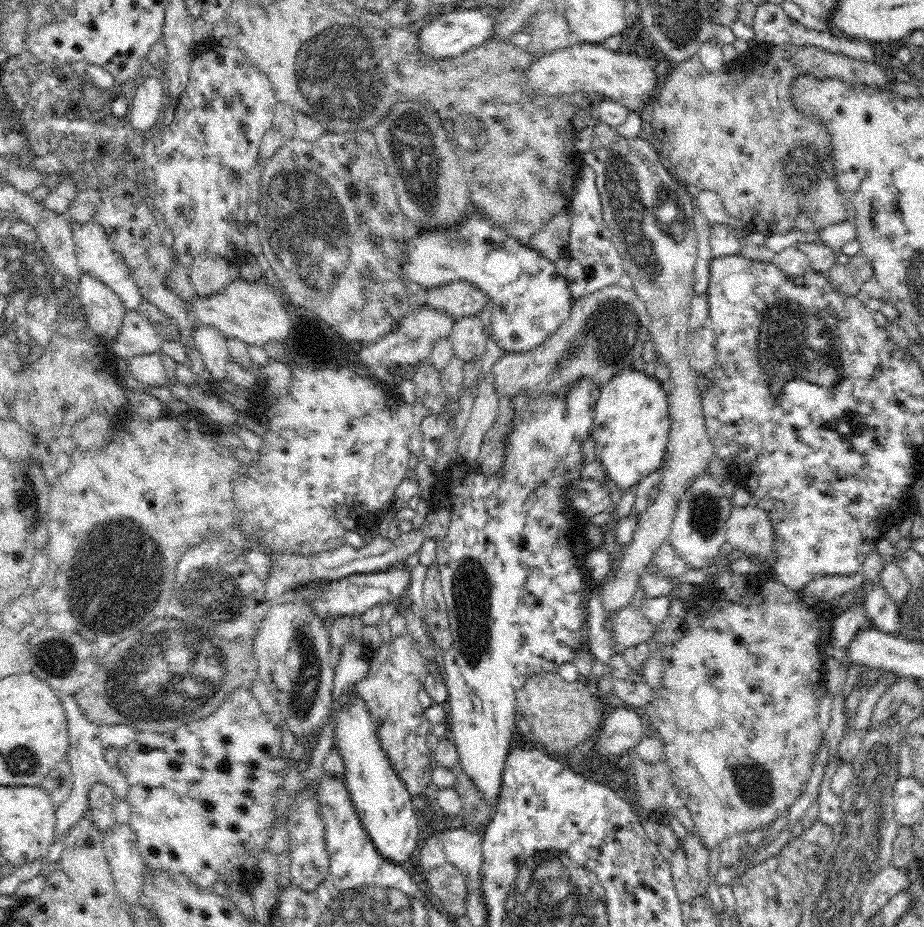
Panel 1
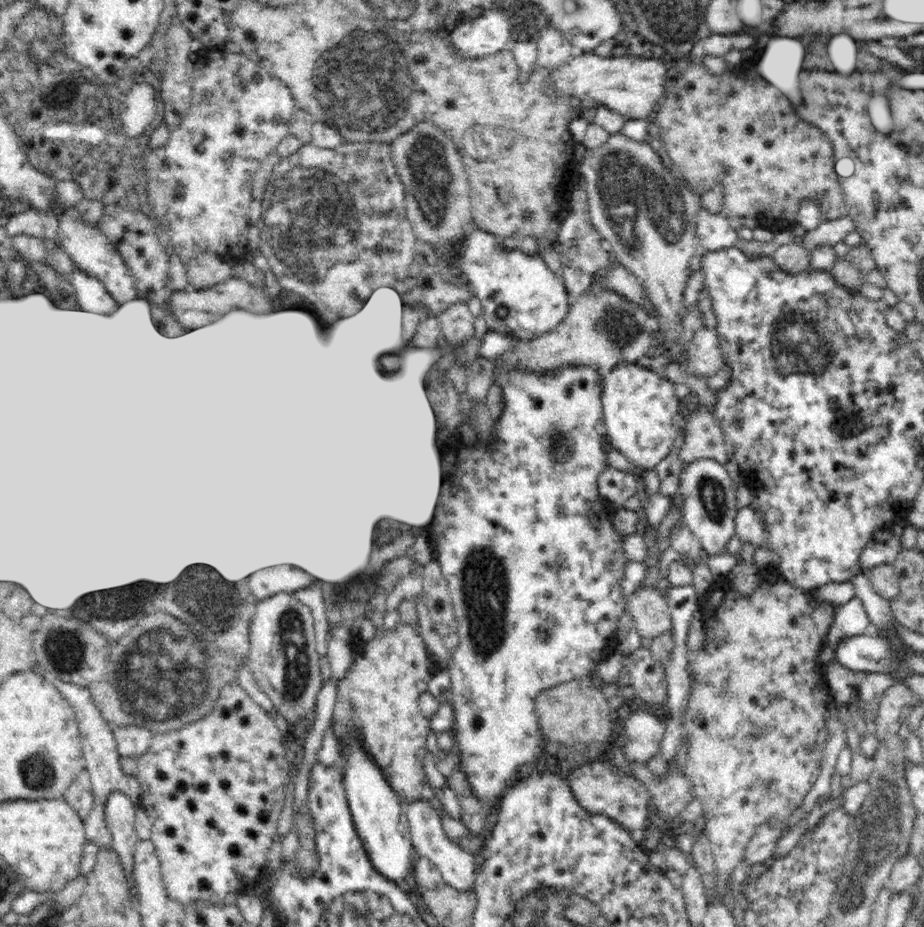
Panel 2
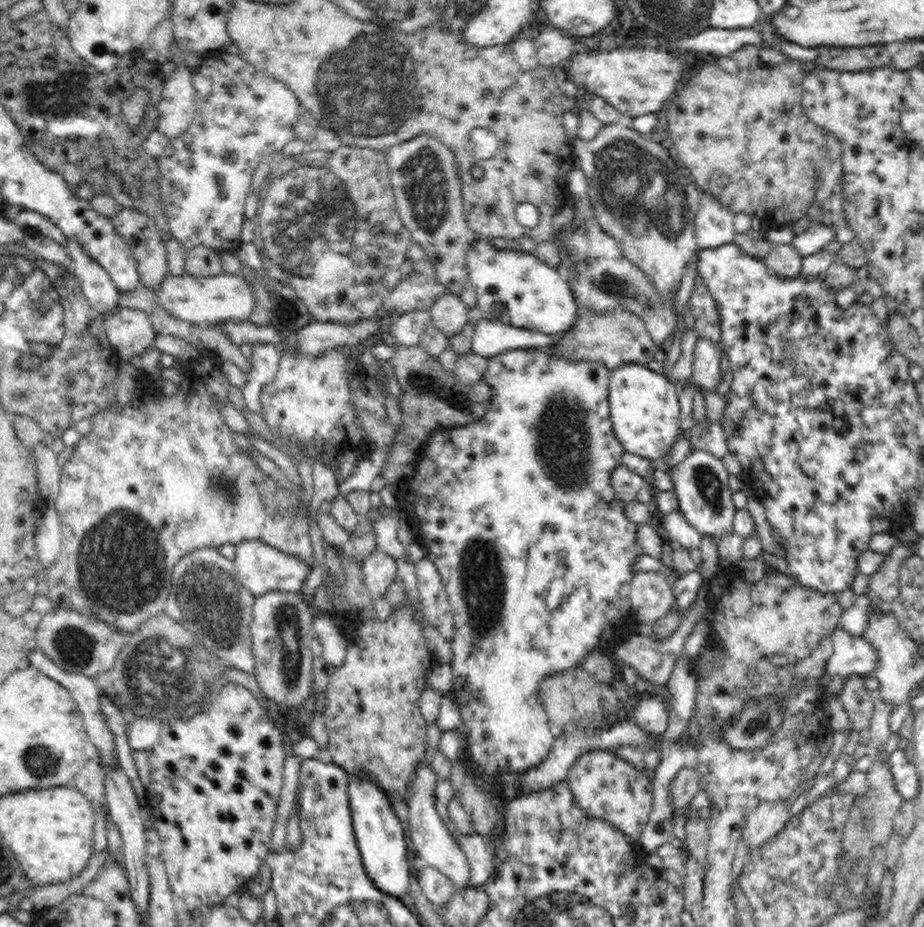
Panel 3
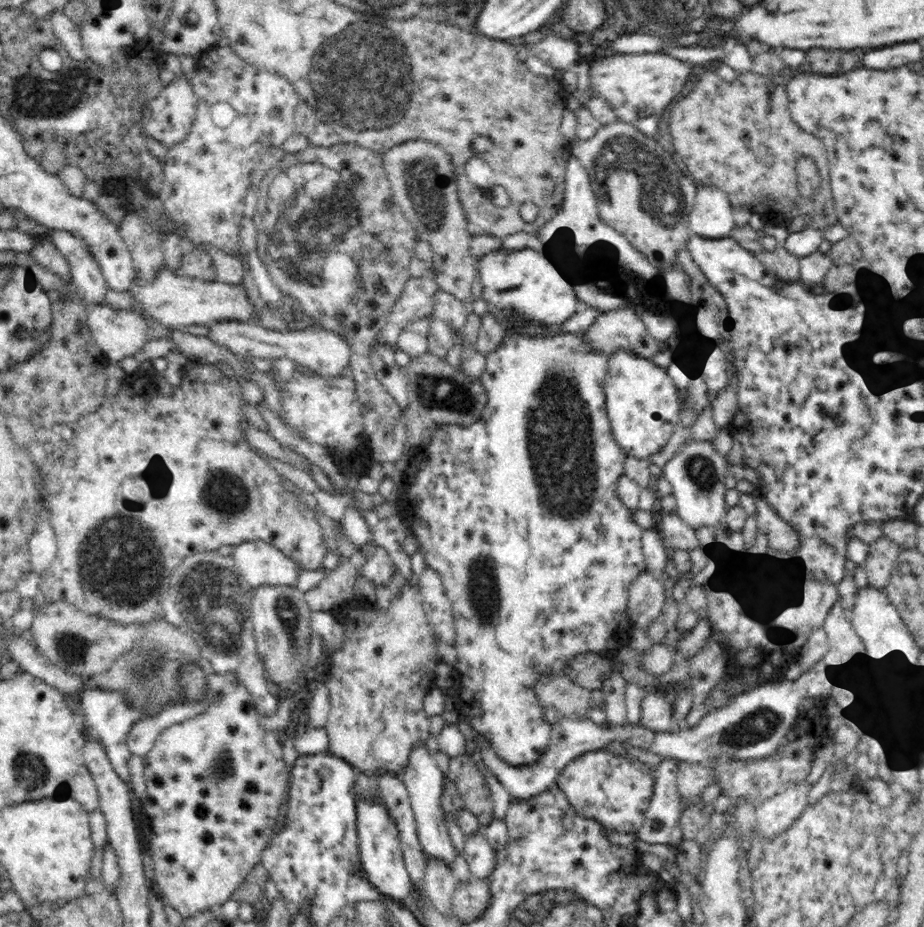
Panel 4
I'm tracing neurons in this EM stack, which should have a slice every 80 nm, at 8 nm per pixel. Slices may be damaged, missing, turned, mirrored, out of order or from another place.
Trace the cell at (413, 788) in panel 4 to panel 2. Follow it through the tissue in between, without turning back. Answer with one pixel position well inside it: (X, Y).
(456, 865)

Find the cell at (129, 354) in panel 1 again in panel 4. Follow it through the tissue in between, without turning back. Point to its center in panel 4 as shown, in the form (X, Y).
(118, 334)

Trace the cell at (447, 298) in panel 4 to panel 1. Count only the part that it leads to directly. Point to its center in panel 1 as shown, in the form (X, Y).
(468, 340)

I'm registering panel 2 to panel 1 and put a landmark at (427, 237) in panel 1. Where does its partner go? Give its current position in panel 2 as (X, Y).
(429, 234)

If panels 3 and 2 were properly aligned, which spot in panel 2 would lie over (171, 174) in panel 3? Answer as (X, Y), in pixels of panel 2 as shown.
(170, 175)

